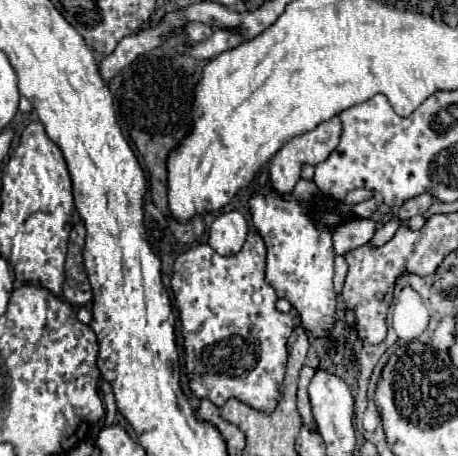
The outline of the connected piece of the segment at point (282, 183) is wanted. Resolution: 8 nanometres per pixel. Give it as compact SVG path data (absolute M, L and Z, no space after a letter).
M334 116L322 124L318 124L314 130L310 132L304 132L296 138L292 138L286 146L282 146L270 160L268 168L270 168L270 182L274 186L274 190L278 190L280 194L291 194L296 186L296 183L300 180L300 172L302 172L302 166L304 164L320 164L324 162L330 152L338 146L338 140L340 140L340 132L342 132L342 124L340 124L340 118Z

